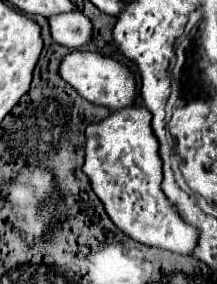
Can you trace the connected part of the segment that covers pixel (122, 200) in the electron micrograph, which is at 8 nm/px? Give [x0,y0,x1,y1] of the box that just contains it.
[82,105,198,255]

